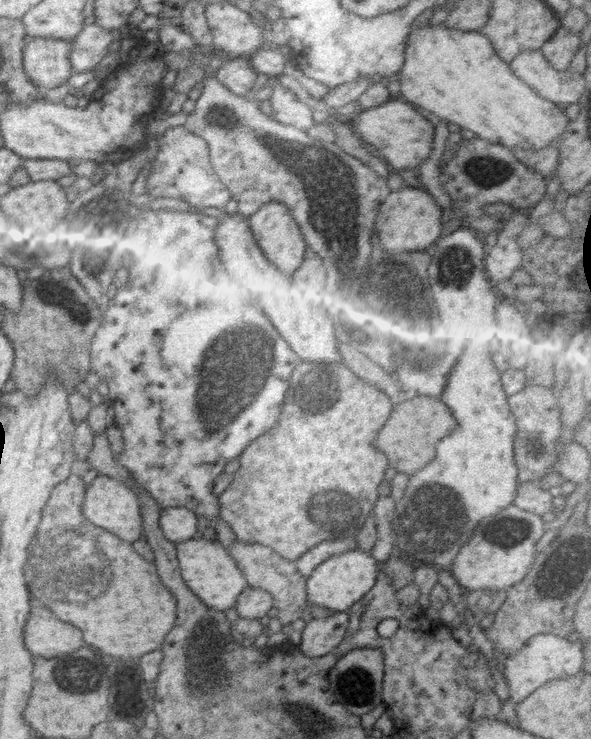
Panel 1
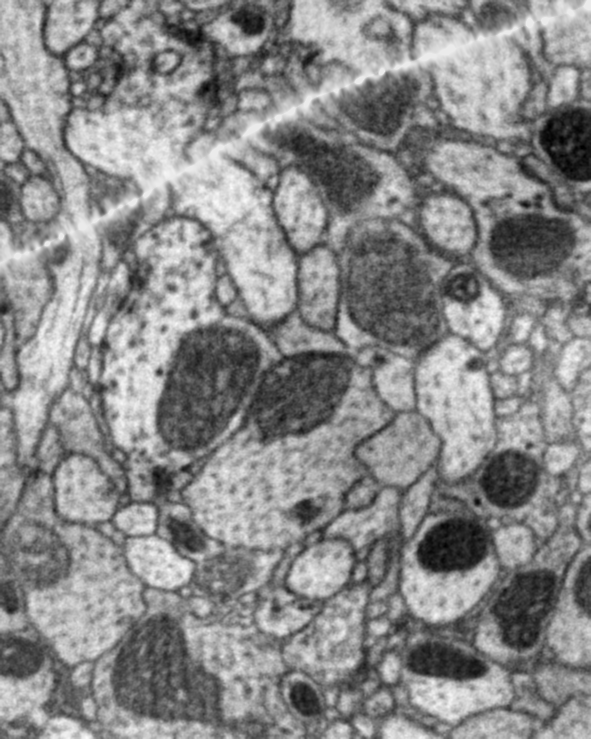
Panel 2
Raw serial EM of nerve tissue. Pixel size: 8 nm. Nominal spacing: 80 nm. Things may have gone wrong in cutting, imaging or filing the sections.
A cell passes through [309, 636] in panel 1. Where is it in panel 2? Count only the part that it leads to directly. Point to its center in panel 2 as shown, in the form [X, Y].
[282, 612]

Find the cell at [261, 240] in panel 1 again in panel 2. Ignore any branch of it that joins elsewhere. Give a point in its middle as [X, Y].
[296, 202]

